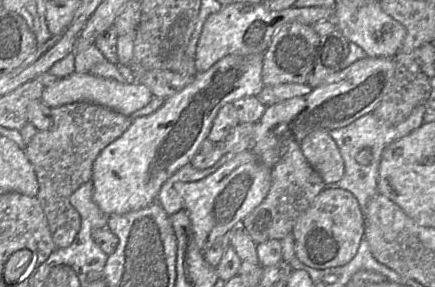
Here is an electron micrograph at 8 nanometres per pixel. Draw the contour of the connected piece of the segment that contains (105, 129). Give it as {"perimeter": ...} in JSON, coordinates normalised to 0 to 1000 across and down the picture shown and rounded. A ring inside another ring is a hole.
{"perimeter":[[[195,352],[115,380],[120,439],[110,453],[85,456],[57,509],[55,537],[80,599],[90,645],[83,690],[131,868],[156,861],[184,798],[186,760],[161,707],[163,676],[189,641],[209,631],[221,547],[290,456],[301,415],[241,369]]]}

